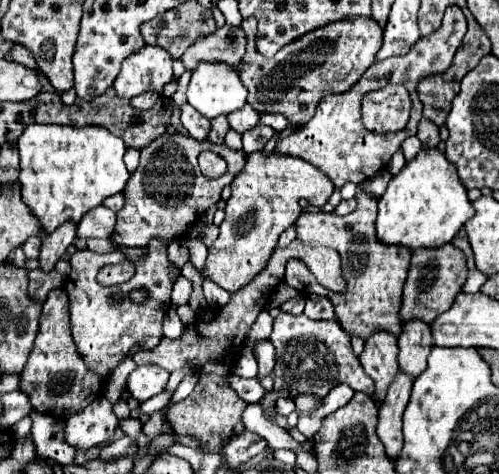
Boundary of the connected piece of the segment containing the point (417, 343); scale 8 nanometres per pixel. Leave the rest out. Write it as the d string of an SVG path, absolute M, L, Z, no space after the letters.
M423 320L403 322L399 334L399 368L411 376L419 376L427 368L427 356L431 352L431 330Z

